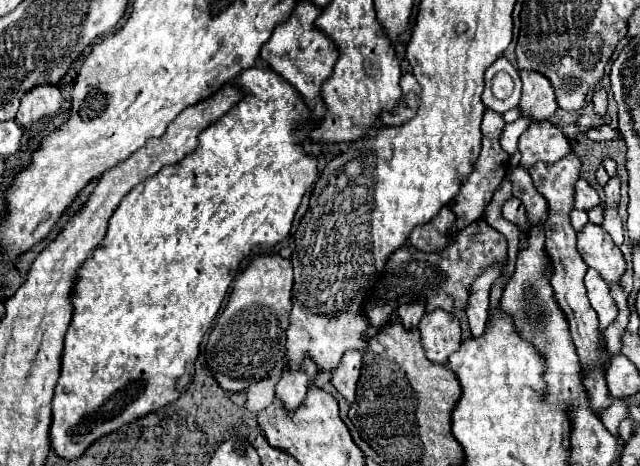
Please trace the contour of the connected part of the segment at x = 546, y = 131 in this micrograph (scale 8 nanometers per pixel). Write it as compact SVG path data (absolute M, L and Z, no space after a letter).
M533 122L519 136L519 166L529 170L535 162L557 162L569 152L569 140L557 126L547 122Z

